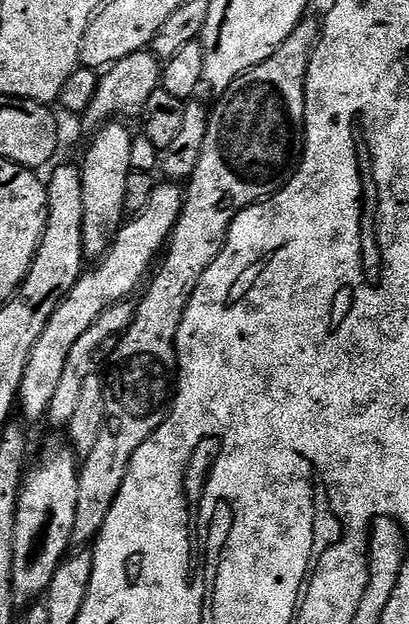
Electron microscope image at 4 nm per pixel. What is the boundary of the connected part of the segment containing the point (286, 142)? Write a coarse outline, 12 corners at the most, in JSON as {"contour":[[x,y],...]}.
{"contour":[[300,25],[211,109],[166,253],[106,368],[79,465],[91,545],[168,416],[176,335],[232,219],[304,156]]}

